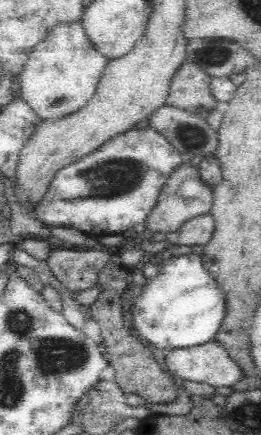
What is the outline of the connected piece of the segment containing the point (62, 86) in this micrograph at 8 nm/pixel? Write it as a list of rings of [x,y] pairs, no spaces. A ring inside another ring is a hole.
[[[82,20],[54,25],[32,50],[16,79],[16,91],[42,120],[65,117],[81,109],[95,93],[109,63],[87,38]]]

